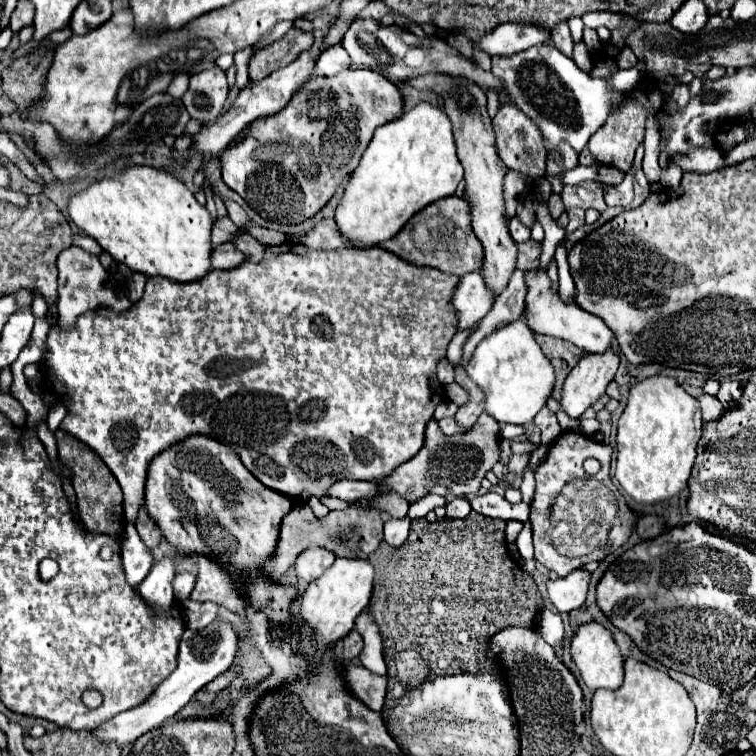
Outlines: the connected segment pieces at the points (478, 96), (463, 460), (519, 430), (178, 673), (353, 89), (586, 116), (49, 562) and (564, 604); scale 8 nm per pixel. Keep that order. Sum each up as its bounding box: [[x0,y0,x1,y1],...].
[[409,73,517,295],[377,413,499,503],[501,425,527,439],[93,619,237,747],[221,69,403,225],[491,43,643,153],[39,558,59,581],[547,569,591,613]]

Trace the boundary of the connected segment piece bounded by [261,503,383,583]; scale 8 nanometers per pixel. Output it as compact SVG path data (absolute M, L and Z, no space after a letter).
M297 503L281 521L279 529L279 541L277 547L271 555L271 559L261 567L271 581L281 583L283 573L295 563L295 559L305 551L315 545L329 549L335 553L335 557L357 557L357 559L367 559L369 553L373 553L379 543L383 541L383 519L381 519L381 509L373 507L357 507L349 505L343 511L329 511L325 517L317 519L315 513L307 503Z

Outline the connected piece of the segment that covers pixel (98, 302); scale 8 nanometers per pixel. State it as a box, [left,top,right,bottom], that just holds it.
[57,245,131,331]

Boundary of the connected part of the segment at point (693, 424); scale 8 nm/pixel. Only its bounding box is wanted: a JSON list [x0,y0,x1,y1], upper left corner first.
[615,375,701,505]

